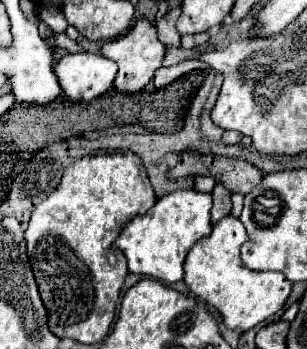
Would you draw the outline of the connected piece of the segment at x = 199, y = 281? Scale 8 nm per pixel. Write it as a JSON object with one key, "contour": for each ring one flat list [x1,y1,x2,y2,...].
{"contour":[[227,215,213,225,211,235,199,239,199,243,189,249,183,263,183,281,189,291,215,307,223,315,223,321,229,329,237,329,241,333,275,315,285,305,291,291,291,283,285,279,285,275,257,273,243,267,239,249,245,241,247,233,243,223,237,217]]}

